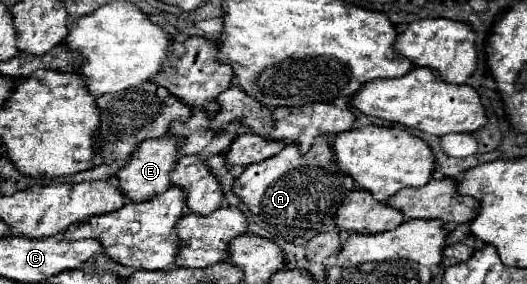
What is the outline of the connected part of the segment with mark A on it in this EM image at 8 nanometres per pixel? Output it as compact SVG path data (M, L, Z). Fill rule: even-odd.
M315 142L307 154L299 152L299 144L287 144L273 158L247 166L235 180L233 192L249 206L255 222L273 238L301 244L301 240L311 240L321 232L337 230L337 210L345 196L355 190L355 180L333 164L335 154L327 142Z

